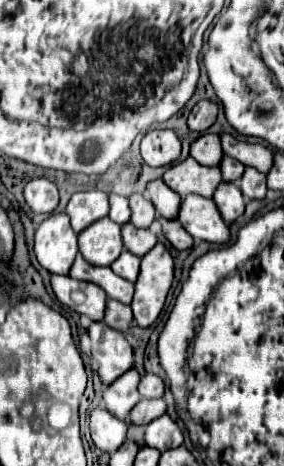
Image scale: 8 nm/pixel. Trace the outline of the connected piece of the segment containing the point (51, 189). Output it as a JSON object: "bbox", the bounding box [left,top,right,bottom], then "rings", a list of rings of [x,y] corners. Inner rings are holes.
{"bbox":[25,178,59,214],"rings":[[[37,178],[25,186],[25,200],[33,212],[51,214],[59,204],[59,192],[47,178]]]}

